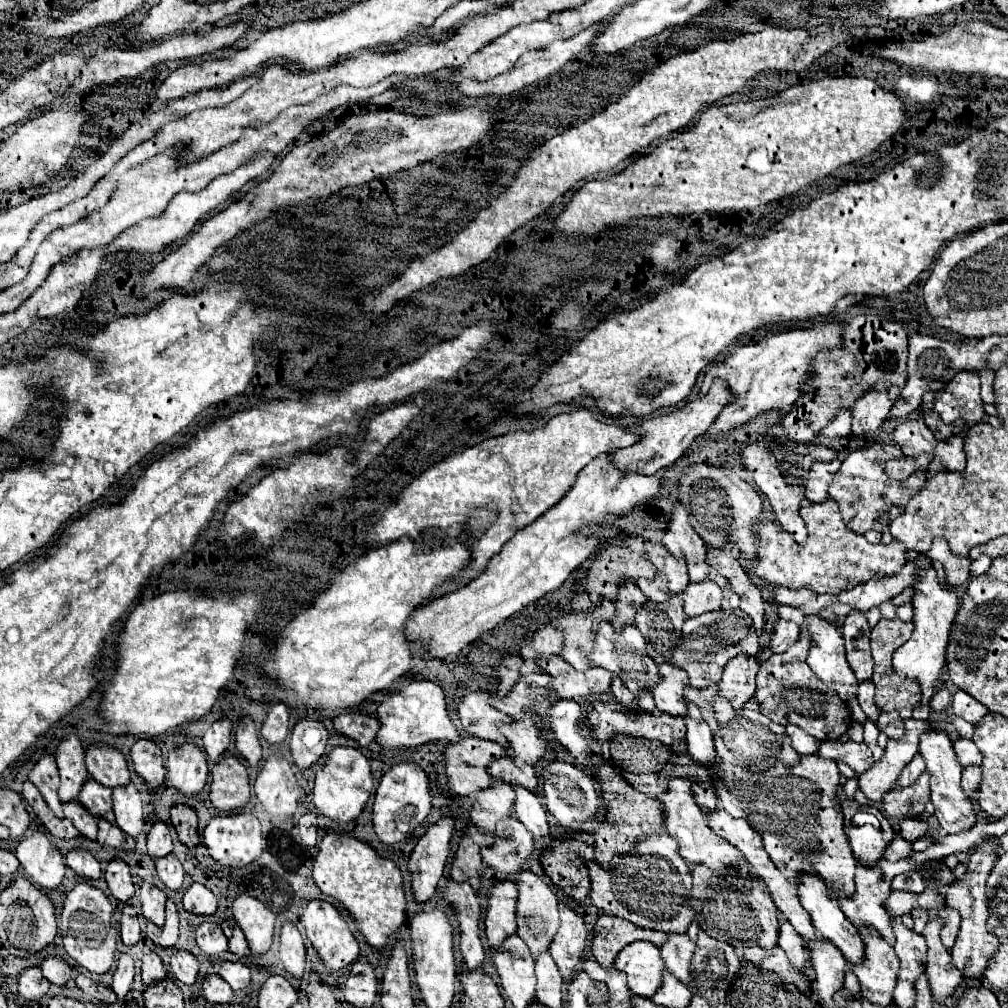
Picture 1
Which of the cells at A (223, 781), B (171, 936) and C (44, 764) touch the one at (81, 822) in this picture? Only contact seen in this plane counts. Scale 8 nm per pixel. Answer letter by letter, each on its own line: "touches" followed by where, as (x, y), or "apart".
A: apart
B: apart
C: touches (63, 811)

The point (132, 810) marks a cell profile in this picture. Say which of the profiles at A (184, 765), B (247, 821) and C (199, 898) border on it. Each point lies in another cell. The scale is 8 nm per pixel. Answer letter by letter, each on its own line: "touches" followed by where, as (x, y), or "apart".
A: apart
B: apart
C: apart

